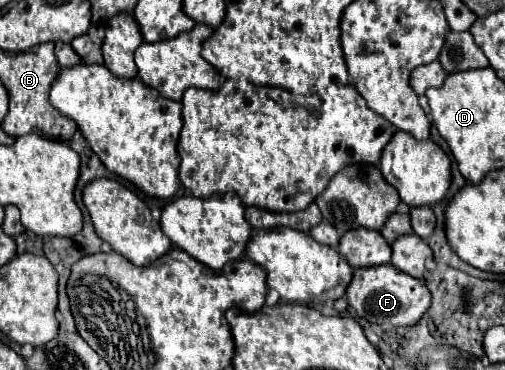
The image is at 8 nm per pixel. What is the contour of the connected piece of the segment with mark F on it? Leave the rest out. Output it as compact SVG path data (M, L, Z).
M392 264L354 270L354 278L346 290L346 298L360 318L376 324L404 326L404 328L418 324L418 320L426 314L426 310L432 304L430 290L424 286L424 282L396 270Z

